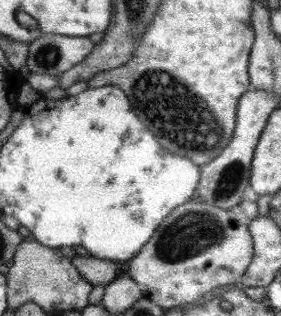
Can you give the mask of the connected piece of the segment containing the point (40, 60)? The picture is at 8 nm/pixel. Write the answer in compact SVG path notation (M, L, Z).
M42 35L29 43L26 64L30 73L61 78L68 69L83 61L94 45L89 36Z

